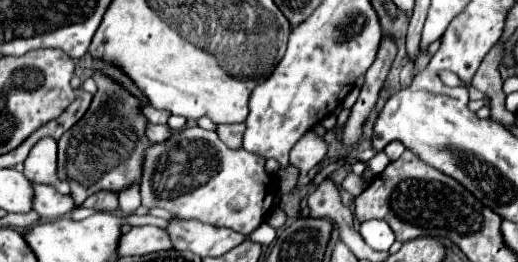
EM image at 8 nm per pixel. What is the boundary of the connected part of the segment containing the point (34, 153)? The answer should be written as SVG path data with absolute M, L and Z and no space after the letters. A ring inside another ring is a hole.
M49 136L41 138L25 160L25 172L31 182L53 184L61 194L69 194L67 182L57 180L57 142Z

